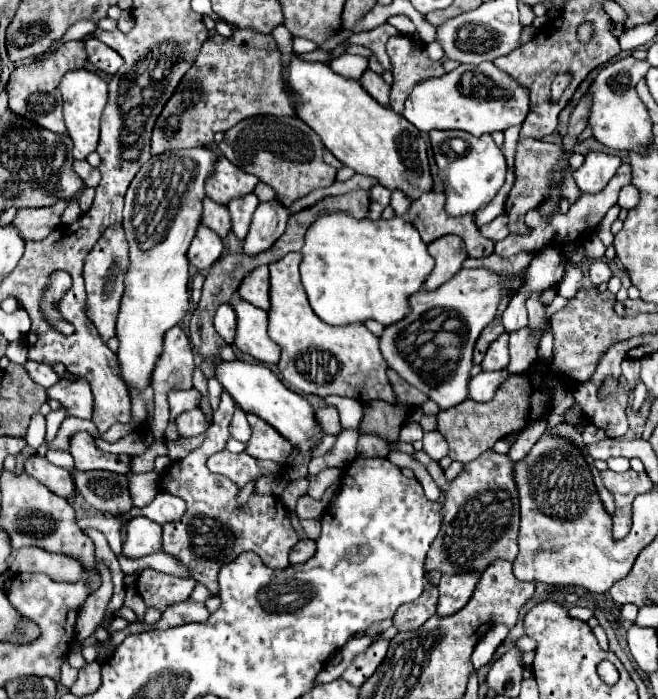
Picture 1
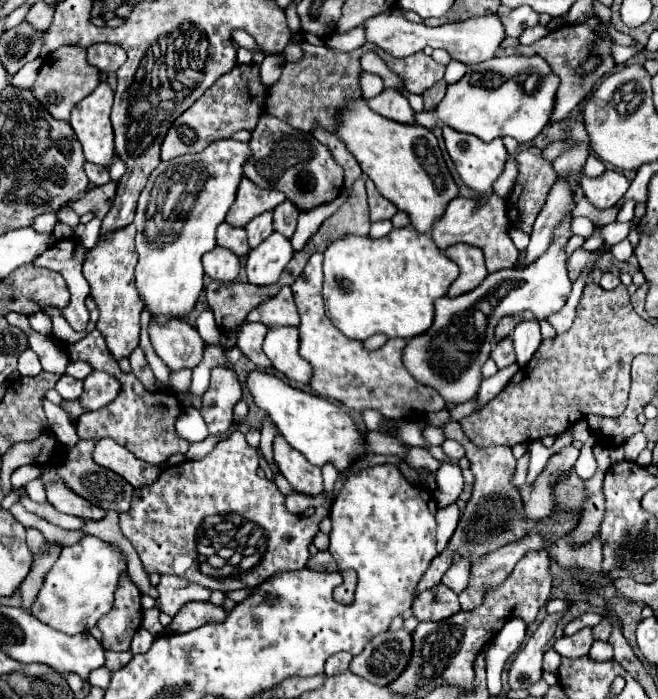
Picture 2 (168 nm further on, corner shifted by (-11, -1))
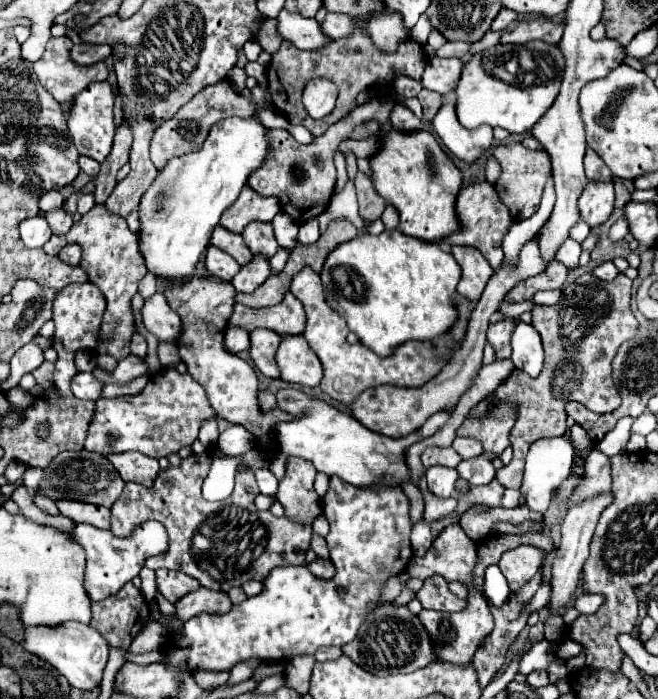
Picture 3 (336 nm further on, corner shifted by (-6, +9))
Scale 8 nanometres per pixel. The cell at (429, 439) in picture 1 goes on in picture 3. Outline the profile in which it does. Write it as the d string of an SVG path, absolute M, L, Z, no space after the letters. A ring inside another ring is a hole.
M456 438L452 448L462 456L462 458L474 458L482 454L482 442L476 438Z

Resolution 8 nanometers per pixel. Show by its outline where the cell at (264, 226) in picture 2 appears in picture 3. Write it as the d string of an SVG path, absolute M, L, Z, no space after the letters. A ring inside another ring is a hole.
M268 222L248 224L242 236L244 236L244 242L254 256L272 258L278 250L278 244L276 244L276 238L272 232L272 224L268 224Z

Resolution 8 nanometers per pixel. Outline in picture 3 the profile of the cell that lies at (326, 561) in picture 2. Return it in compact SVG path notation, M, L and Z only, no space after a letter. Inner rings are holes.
M318 558L316 562L312 562L312 564L308 566L308 570L310 570L316 578L322 578L322 580L330 580L330 578L334 576L334 566L332 566L332 562L330 562L330 560L322 560L322 558Z

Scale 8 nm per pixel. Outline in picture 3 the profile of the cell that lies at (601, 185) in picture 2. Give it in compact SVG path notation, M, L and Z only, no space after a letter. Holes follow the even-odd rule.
M588 182L578 198L580 218L590 226L602 226L614 210L614 186L604 182Z

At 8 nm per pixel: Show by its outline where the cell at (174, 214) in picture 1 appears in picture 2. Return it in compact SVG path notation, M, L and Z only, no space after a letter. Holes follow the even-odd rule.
M231 138L217 140L209 144L199 154L183 154L175 160L161 162L155 172L151 172L147 186L139 196L139 206L135 212L135 226L137 226L137 252L139 262L135 268L135 286L141 296L141 302L149 310L151 318L159 324L185 318L197 304L197 298L203 290L203 266L201 256L215 248L215 228L225 220L229 206L235 200L235 192L239 180L243 176L241 166L249 158L251 150L245 142L235 142Z

